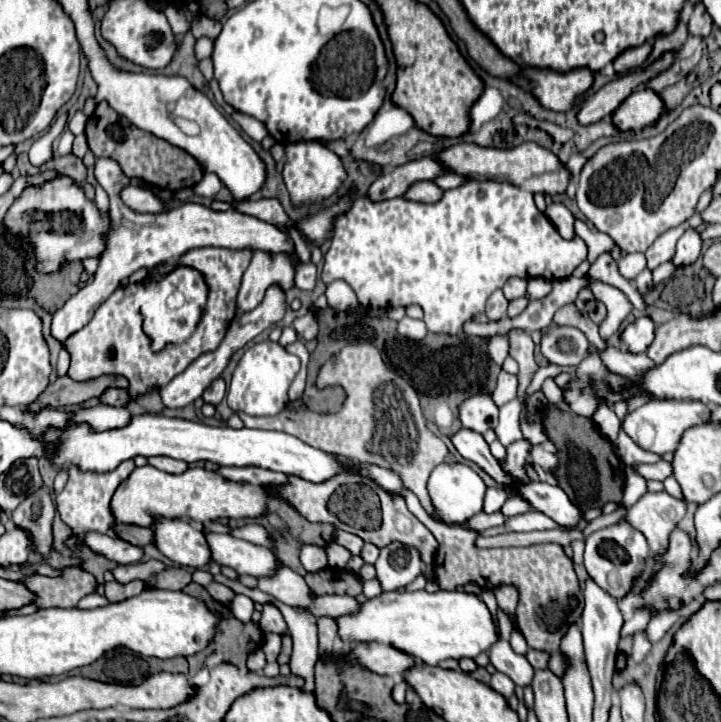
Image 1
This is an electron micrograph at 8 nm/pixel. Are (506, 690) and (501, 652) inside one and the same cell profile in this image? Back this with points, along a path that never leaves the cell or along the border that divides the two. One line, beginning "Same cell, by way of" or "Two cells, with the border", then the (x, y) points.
Two cells, with the border (497, 671), (503, 672), (503, 674), (509, 676), (509, 678), (513, 680), (513, 682), (516, 685)

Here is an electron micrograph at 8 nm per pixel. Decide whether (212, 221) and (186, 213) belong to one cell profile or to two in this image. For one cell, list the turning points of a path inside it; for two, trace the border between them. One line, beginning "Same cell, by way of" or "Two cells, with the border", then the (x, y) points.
Same cell, by way of (208, 223)

